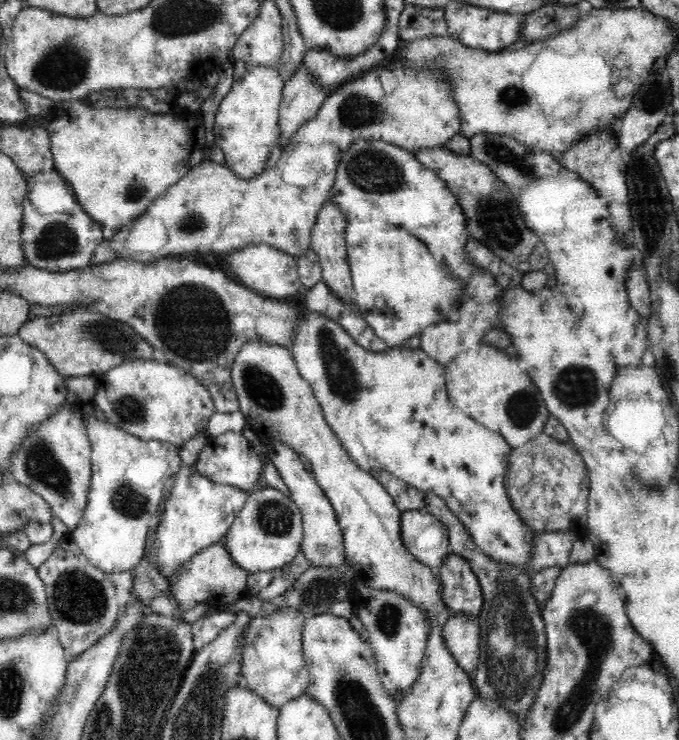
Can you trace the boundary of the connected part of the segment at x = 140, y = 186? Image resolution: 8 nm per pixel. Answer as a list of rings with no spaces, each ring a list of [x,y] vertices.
[[[86,98],[54,101],[46,114],[48,119],[51,117],[47,131],[50,135],[54,166],[73,188],[82,210],[101,226],[103,238],[109,241],[122,226],[142,216],[152,206],[152,202],[176,184],[188,169],[198,167],[204,162],[206,128],[201,113],[156,113],[130,104],[132,106],[98,109]]]

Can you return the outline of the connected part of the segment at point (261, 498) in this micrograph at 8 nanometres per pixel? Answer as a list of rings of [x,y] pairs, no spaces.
[[[263,485],[250,494],[223,540],[232,560],[248,573],[281,571],[301,551],[302,515],[292,498]]]

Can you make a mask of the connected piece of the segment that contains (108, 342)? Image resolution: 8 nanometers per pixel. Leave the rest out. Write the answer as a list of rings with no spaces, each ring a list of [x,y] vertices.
[[[84,308],[28,319],[19,328],[18,335],[24,342],[42,351],[66,379],[72,376],[96,377],[127,361],[154,359],[154,347],[130,325]]]

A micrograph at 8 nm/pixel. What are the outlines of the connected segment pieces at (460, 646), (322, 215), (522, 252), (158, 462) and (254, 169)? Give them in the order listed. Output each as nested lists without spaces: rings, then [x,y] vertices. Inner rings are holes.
[[[451,614],[443,625],[442,641],[456,664],[465,672],[476,670],[480,660],[480,629],[476,620],[462,614]]]
[[[326,199],[326,202],[320,207],[317,214],[316,224],[311,232],[311,248],[318,255],[322,265],[323,281],[334,291],[342,301],[355,303],[355,290],[351,275],[351,268],[348,262],[347,244],[344,233],[346,226],[346,217],[340,210],[340,207],[332,201]]]
[[[445,145],[414,152],[416,158],[433,170],[456,195],[466,215],[467,236],[490,247],[504,262],[523,275],[534,270],[543,271],[550,262],[544,241],[525,223],[525,216],[517,205],[515,192],[502,182],[488,166],[474,161],[470,155],[459,155]]]
[[[90,401],[94,409],[87,427],[87,436],[92,445],[90,488],[88,488],[88,505],[76,530],[71,531],[73,540],[81,553],[105,573],[124,572],[133,569],[145,552],[147,532],[158,506],[164,500],[165,482],[176,474],[181,464],[179,446],[162,441],[144,441],[124,430],[116,428],[103,415],[96,402]]]
[[[276,65],[248,68],[238,82],[234,81],[232,88],[220,102],[215,115],[213,126],[215,144],[223,150],[226,158],[225,167],[242,180],[252,180],[264,172],[271,158],[270,154],[278,146],[279,110],[285,82],[277,70]]]

